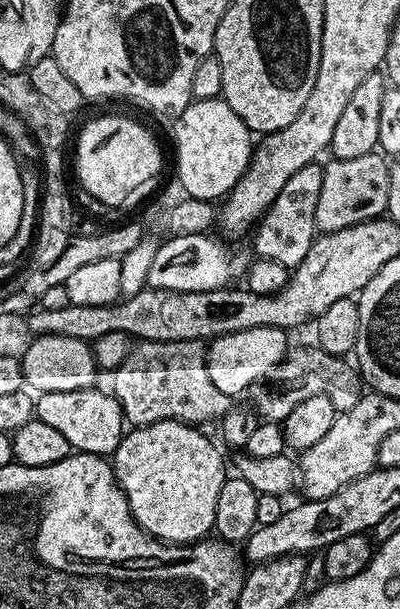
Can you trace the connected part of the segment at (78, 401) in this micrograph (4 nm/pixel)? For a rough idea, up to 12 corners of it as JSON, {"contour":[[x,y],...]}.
{"contour":[[100,388],[41,393],[34,416],[74,452],[113,457],[121,406]]}

